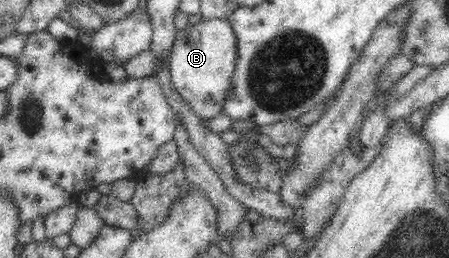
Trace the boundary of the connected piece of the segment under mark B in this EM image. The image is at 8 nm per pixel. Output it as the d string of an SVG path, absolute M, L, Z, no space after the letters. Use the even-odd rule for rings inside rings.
M228 19L202 20L178 32L169 59L173 88L190 110L202 121L222 113L236 62L236 36Z

